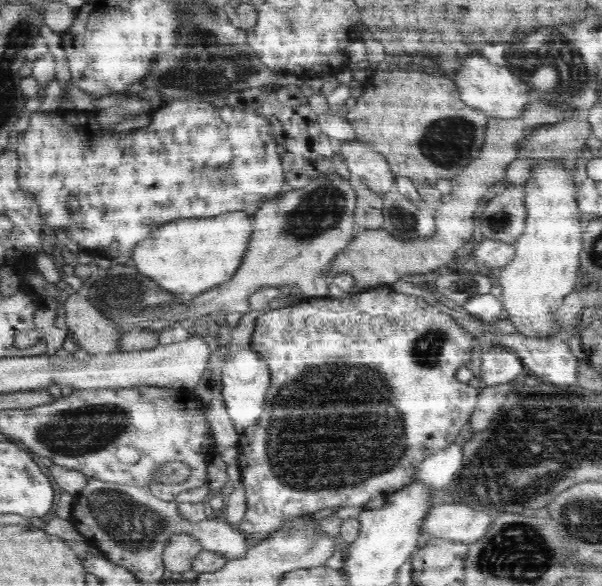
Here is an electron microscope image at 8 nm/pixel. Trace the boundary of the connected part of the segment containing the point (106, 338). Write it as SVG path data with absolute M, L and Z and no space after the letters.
M78 294L69 296L64 303L64 310L67 328L78 339L80 348L86 350L90 355L119 352L119 338L124 332L116 326L112 319L106 318L88 299Z

